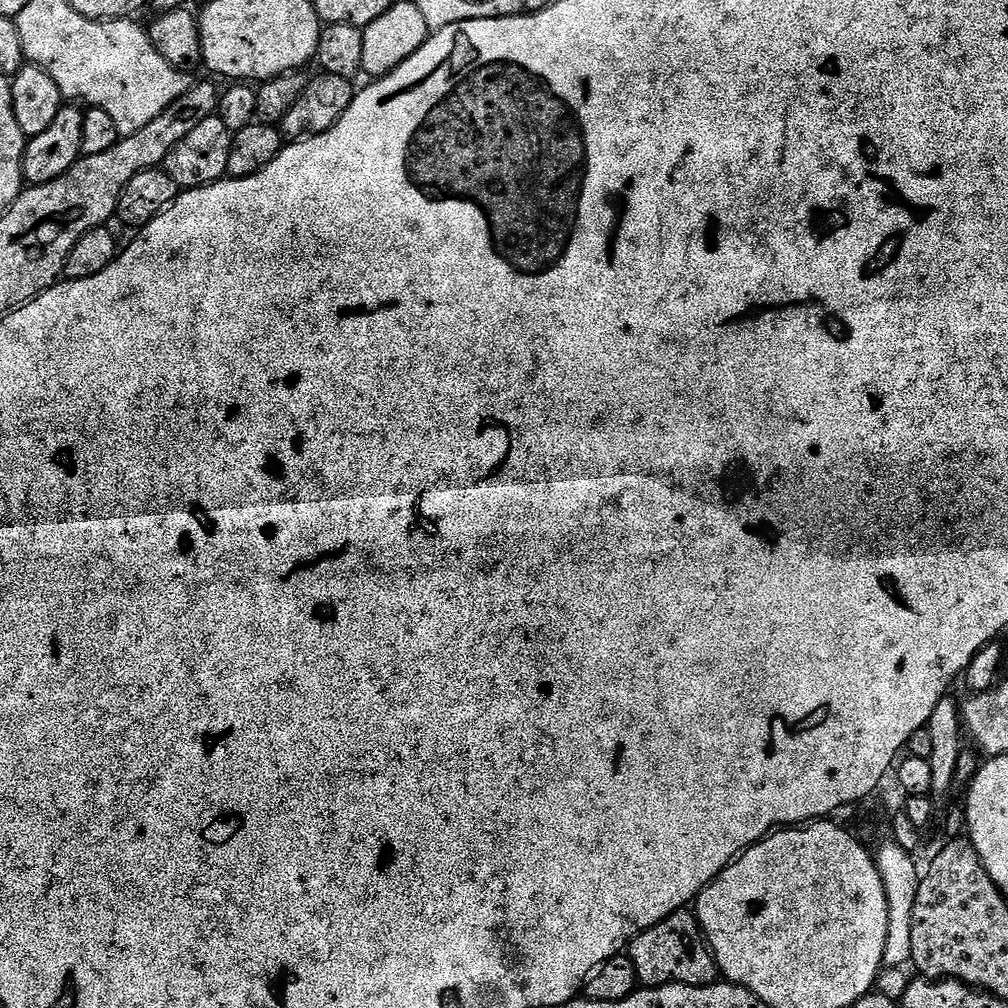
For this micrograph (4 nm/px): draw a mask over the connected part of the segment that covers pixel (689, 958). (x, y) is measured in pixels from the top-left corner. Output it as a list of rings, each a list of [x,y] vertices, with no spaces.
[[[692,910],[670,914],[662,922],[650,926],[650,930],[639,932],[627,945],[626,954],[634,962],[637,981],[646,988],[661,988],[667,984],[685,984],[701,988],[707,984],[717,983],[718,980],[718,969],[712,948],[700,928],[700,923],[696,921],[695,911]]]

